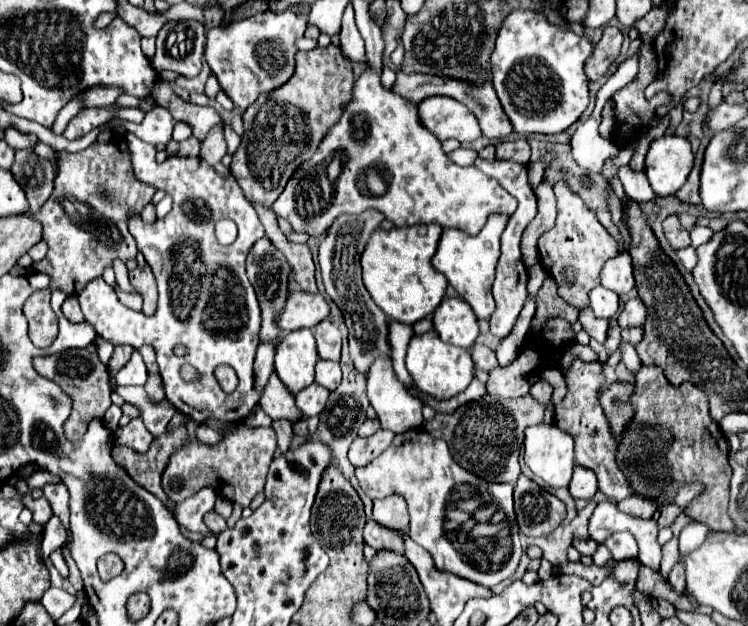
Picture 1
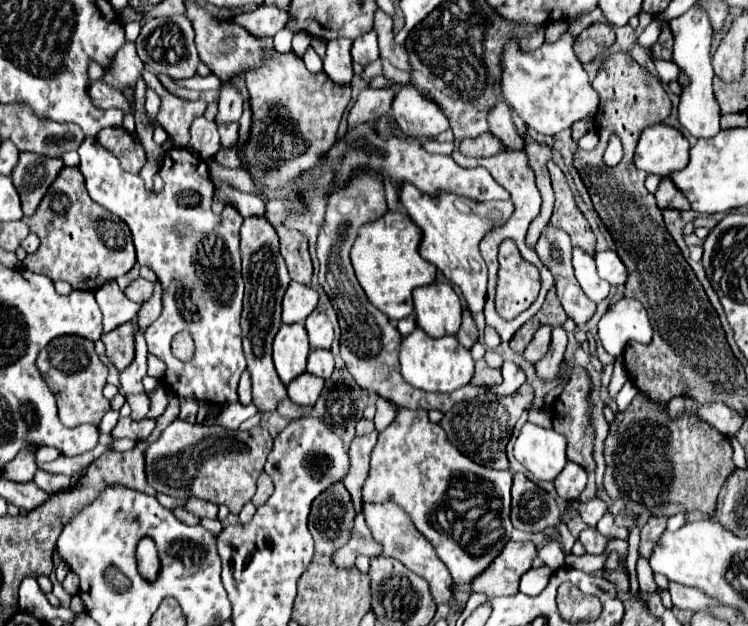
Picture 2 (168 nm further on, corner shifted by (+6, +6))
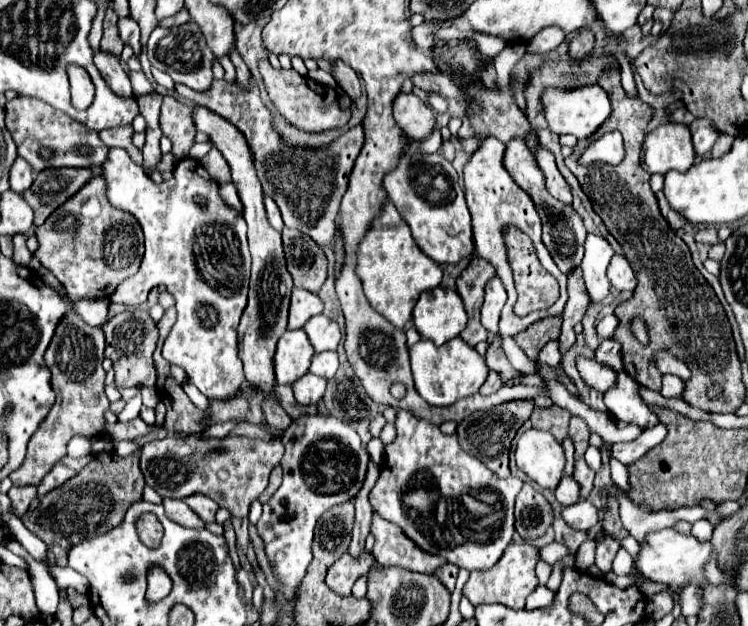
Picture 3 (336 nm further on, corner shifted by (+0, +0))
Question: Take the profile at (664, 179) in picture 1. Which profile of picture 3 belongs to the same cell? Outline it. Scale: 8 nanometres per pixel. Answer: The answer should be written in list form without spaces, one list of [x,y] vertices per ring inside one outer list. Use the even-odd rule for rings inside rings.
[[[667,123],[651,133],[643,141],[643,165],[649,173],[667,171],[687,171],[695,161],[695,151],[691,143],[691,133],[687,125]]]

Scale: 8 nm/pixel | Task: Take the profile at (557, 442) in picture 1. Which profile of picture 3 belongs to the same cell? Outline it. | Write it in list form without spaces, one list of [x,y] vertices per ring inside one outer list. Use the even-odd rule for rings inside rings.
[[[529,429],[521,435],[515,449],[517,467],[539,487],[555,489],[563,477],[565,453],[561,443],[547,431]]]

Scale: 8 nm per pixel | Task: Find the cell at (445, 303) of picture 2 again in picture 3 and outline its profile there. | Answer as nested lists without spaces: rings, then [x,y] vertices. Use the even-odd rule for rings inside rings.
[[[437,287],[419,297],[413,309],[413,323],[423,339],[443,345],[463,331],[467,313],[457,291]]]

